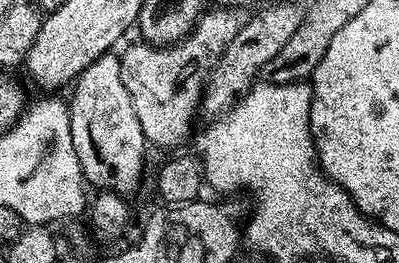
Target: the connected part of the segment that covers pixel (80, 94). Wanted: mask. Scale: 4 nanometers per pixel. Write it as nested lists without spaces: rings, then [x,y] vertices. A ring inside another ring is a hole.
[[[113,51],[106,52],[92,66],[84,69],[72,85],[74,97],[69,97],[70,129],[72,130],[72,146],[76,150],[76,158],[80,158],[82,174],[87,185],[107,193],[127,194],[138,188],[142,180],[142,167],[146,164],[148,145],[144,138],[144,130],[140,130],[140,121],[136,118],[136,110],[132,110],[132,98],[128,98],[128,89],[120,82],[120,59]]]

